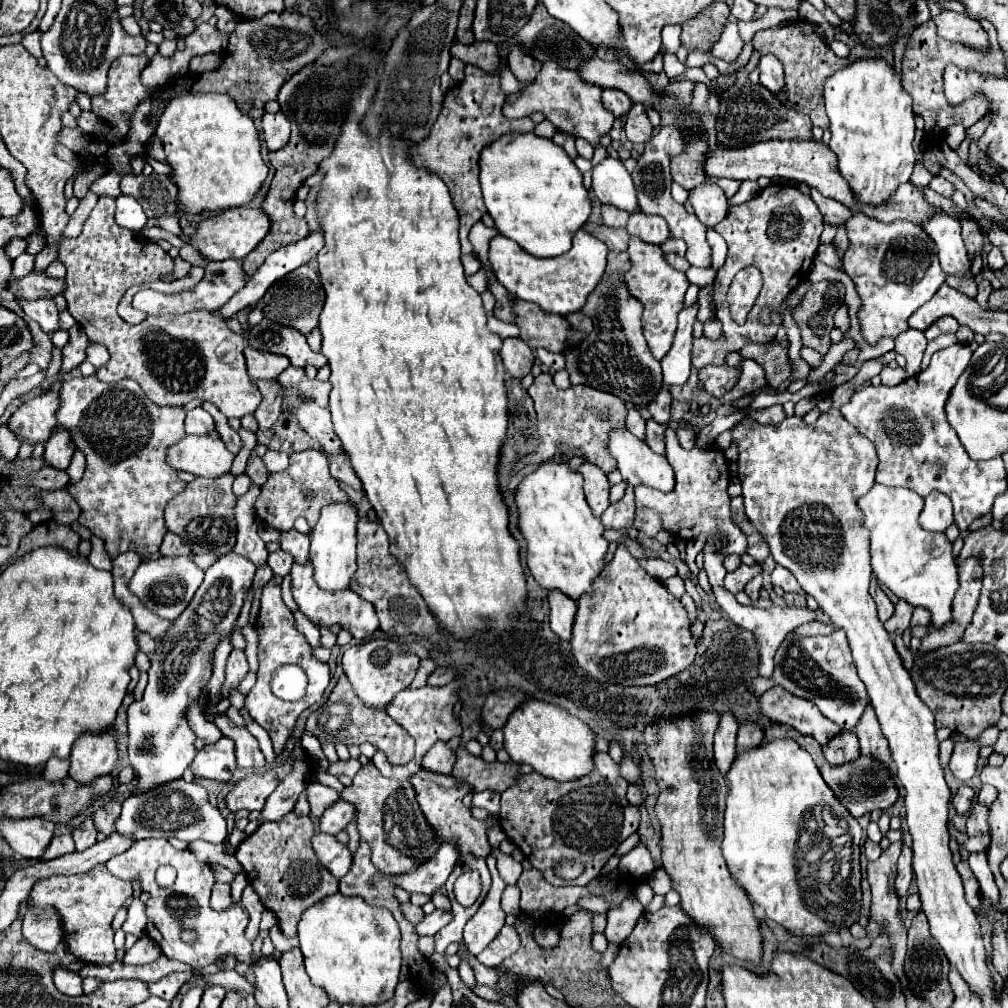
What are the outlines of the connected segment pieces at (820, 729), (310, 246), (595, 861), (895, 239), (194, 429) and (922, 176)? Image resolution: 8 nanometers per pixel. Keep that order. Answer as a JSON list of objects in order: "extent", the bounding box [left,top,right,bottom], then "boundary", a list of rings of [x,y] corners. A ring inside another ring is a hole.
[{"extent":[761,687,843,745],"boundary":[[[771,687],[761,695],[761,713],[801,731],[803,735],[811,735],[819,745],[825,745],[837,737],[837,733],[843,733],[843,729],[823,717],[811,701],[795,697],[783,687]]]},{"extent":[217,229,323,317],"boundary":[[[317,229],[311,237],[305,237],[297,243],[291,243],[291,245],[277,249],[275,253],[271,253],[265,259],[265,263],[257,269],[257,273],[247,279],[245,287],[217,313],[221,317],[233,317],[241,309],[245,309],[249,305],[257,305],[257,301],[265,295],[265,291],[277,279],[281,279],[289,271],[305,265],[311,257],[315,257],[319,253],[321,247],[323,247],[323,233],[321,233],[321,229]]]},{"extent":[499,753,639,885],"boundary":[[[595,753],[593,771],[573,781],[553,781],[539,773],[529,773],[501,795],[499,825],[505,835],[525,853],[529,863],[537,867],[551,885],[589,885],[595,879],[617,845],[633,835],[639,827],[639,807],[627,801],[629,783],[619,773],[609,753]],[[555,813],[555,821],[553,821]],[[583,849],[583,851],[581,851]],[[563,859],[581,861],[585,871],[571,881],[555,873],[555,865]]]},{"extent":[843,213,945,345],"boundary":[[[855,213],[847,221],[847,237],[849,237],[851,245],[849,245],[847,253],[843,255],[843,269],[853,279],[857,293],[863,301],[861,311],[859,311],[863,337],[871,345],[875,345],[885,335],[897,337],[899,333],[909,329],[907,319],[911,317],[911,313],[917,311],[925,301],[929,301],[945,281],[945,273],[943,273],[939,259],[937,259],[937,247],[931,241],[931,237],[911,221],[883,223],[883,221],[877,221],[873,217],[867,217],[863,213]]]},{"extent":[185,407,215,435],"boundary":[[[195,407],[195,409],[187,411],[185,431],[189,435],[205,435],[205,433],[209,433],[213,429],[215,429],[215,421],[213,421],[213,417],[205,409]]]},{"extent":[910,161,933,187],"boundary":[[[916,161],[910,181],[916,187],[928,186],[933,175],[920,162]]]}]

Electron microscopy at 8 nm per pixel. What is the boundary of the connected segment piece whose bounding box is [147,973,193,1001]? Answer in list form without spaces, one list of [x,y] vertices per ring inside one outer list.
[[[171,973],[171,975],[167,975],[167,977],[159,979],[159,981],[147,983],[147,985],[149,985],[149,993],[151,993],[151,995],[157,995],[157,997],[161,997],[161,999],[165,999],[165,1001],[171,1001],[171,999],[177,995],[179,987],[181,987],[187,979],[191,979],[191,977],[193,977],[191,973]]]

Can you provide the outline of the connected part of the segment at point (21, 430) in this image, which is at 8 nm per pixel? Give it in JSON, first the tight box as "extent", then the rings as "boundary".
{"extent":[9,383,59,443],"boundary":[[[53,383],[51,391],[33,397],[25,401],[9,419],[9,429],[15,433],[15,437],[21,443],[45,443],[49,435],[53,433],[57,421],[55,421],[55,411],[59,405],[57,391],[59,383]]]}

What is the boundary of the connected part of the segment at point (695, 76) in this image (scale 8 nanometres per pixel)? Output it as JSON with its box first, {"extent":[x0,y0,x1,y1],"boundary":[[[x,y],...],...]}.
{"extent":[675,67,711,87],"boundary":[[[701,67],[687,68],[684,73],[675,77],[678,81],[690,80],[693,82],[703,82],[707,87],[711,86],[711,80],[705,76],[705,72]]]}

